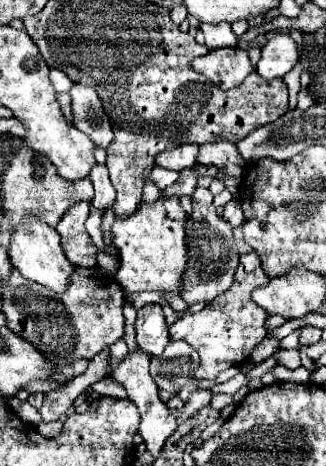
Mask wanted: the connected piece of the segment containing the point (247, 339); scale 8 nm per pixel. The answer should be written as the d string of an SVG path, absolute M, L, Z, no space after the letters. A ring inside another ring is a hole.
M255 253L241 255L233 285L225 293L215 297L211 303L207 303L205 309L201 309L199 313L185 315L169 327L171 339L183 339L183 341L191 343L193 347L197 347L201 365L195 371L195 377L215 379L221 371L229 369L231 365L239 365L239 363L247 361L251 351L255 349L255 345L259 345L261 339L265 339L267 331L265 331L263 323L267 319L267 313L251 301L251 291L255 287L265 285L267 281L269 281L269 277L265 277L259 257Z

